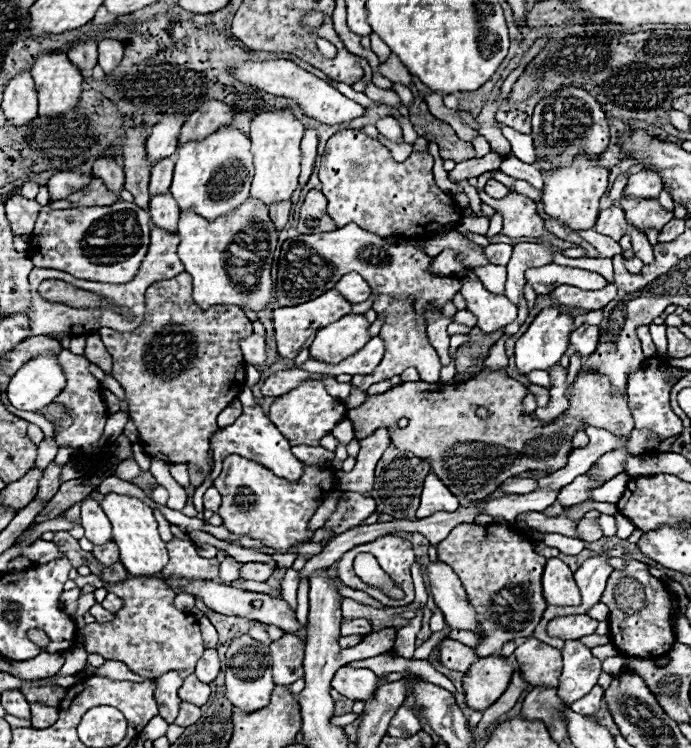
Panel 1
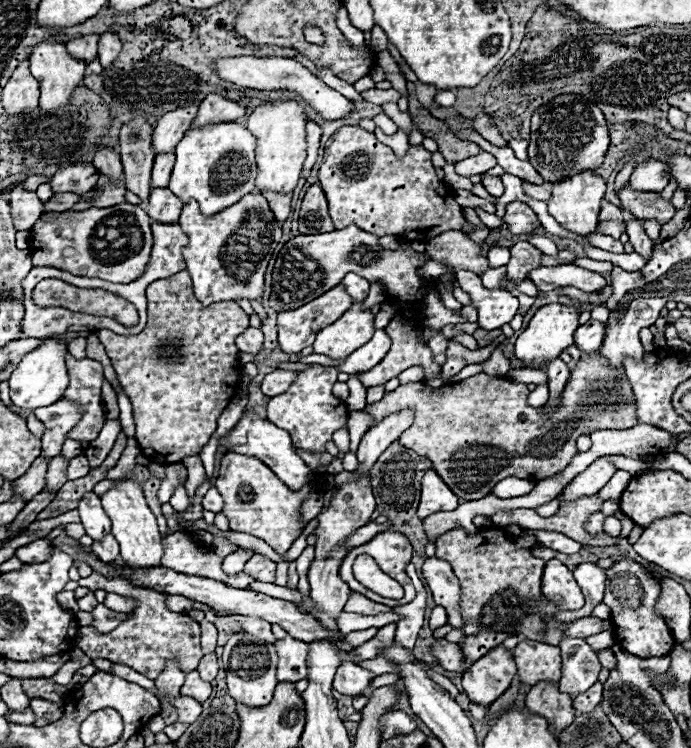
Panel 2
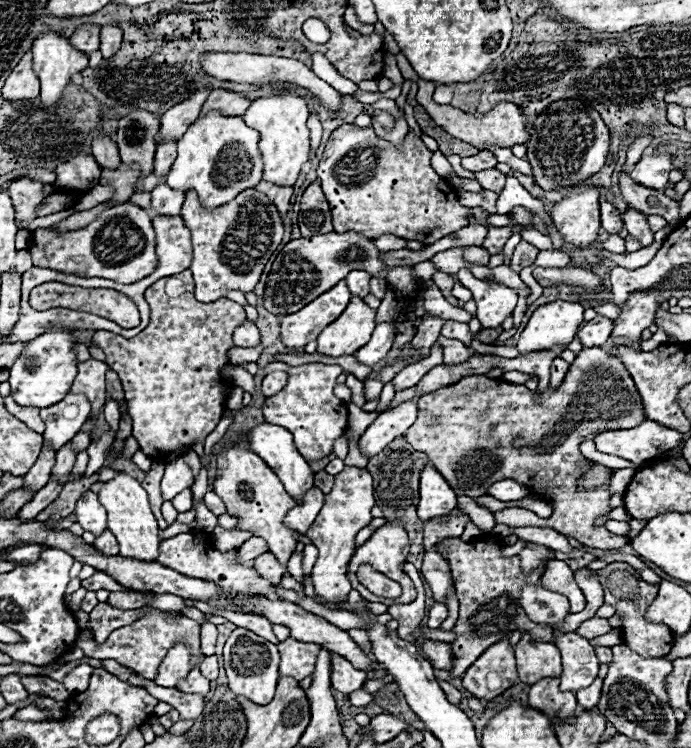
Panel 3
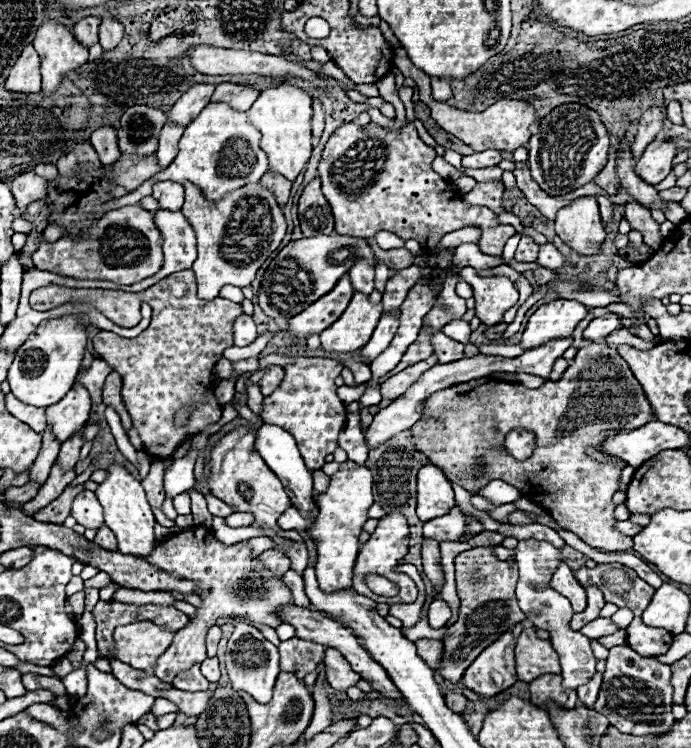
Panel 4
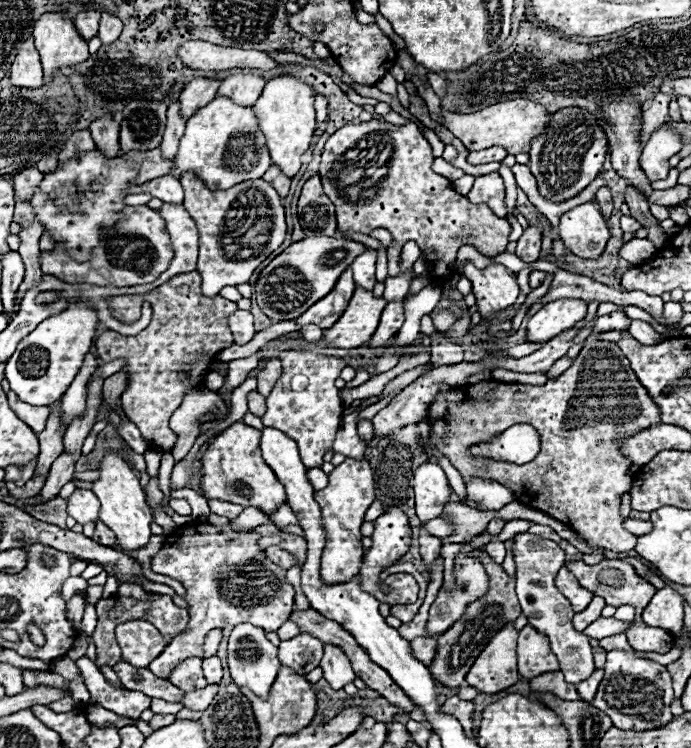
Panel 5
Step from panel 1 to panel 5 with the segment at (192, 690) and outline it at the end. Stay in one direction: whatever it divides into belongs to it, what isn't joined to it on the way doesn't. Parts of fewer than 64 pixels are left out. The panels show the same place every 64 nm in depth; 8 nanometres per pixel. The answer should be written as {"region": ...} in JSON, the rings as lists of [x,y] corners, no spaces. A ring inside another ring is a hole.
{"region":[[[188,658],[188,660],[182,660],[172,672],[170,672],[170,678],[168,678],[172,684],[176,684],[178,688],[182,688],[184,692],[190,692],[190,690],[198,690],[198,688],[204,688],[208,686],[204,674],[202,674],[202,658]]]}

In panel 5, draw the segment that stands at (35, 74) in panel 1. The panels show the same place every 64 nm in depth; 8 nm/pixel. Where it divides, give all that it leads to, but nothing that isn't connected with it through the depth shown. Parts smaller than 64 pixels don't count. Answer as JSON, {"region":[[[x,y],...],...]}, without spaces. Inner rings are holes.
{"region":[[[46,12],[34,26],[34,40],[46,80],[60,66],[74,66],[90,58],[88,42],[76,32],[66,12]]]}

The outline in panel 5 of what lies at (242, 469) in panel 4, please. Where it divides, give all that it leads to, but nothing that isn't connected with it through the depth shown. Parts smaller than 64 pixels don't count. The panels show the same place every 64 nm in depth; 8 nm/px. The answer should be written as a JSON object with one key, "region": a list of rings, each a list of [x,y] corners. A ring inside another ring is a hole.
{"region":[[[234,422],[206,444],[204,454],[200,456],[200,492],[206,500],[236,502],[244,508],[256,506],[266,514],[272,514],[280,504],[286,502],[284,486],[264,462],[258,442],[260,430],[250,428],[244,422]]]}

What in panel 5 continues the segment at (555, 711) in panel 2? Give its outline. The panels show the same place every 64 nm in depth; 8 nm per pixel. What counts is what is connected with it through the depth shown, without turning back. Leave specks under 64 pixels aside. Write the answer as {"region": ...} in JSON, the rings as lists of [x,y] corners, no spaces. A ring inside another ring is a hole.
{"region":[[[546,672],[530,680],[530,688],[536,692],[552,692],[564,700],[578,700],[578,692],[574,684],[568,684],[562,672]]]}

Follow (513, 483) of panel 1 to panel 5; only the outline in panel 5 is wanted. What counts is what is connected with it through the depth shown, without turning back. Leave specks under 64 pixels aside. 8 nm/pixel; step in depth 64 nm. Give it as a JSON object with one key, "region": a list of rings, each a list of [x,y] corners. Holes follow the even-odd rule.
{"region":[[[472,478],[466,482],[466,498],[476,502],[480,512],[500,510],[506,504],[516,500],[514,494],[506,486],[494,480],[482,480],[482,478]]]}

